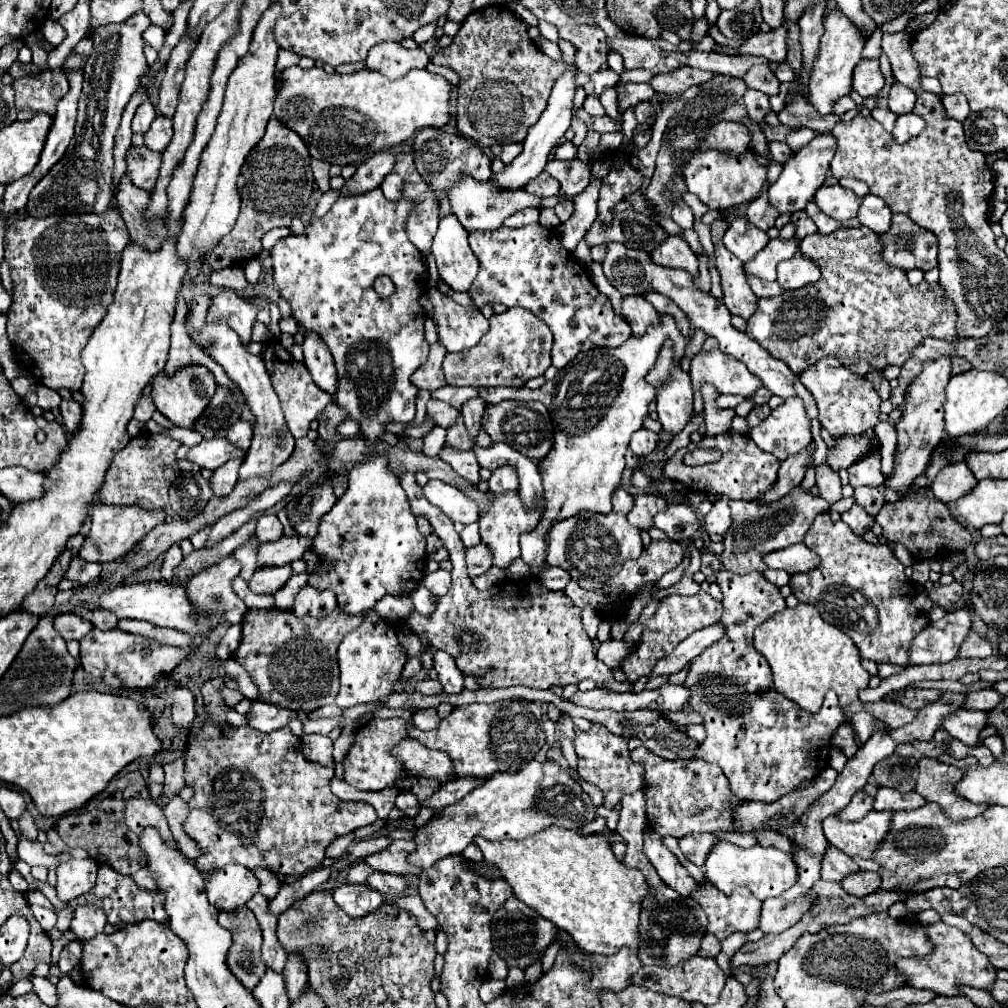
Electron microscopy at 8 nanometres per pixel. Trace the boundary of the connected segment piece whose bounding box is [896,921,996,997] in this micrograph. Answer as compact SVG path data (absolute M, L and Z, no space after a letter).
M940 921L936 925L928 925L928 937L936 945L934 953L930 953L926 957L898 959L898 963L896 963L898 973L906 977L908 985L912 985L916 989L930 989L938 995L948 995L948 997L962 995L958 991L960 985L970 985L976 989L992 987L992 981L996 981L996 969L990 965L988 957L972 945L968 935L964 935L960 929Z

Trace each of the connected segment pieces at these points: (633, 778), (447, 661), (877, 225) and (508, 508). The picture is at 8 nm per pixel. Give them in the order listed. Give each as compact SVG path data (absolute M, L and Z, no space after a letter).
M592 723L588 731L576 731L574 749L578 755L578 773L604 793L604 807L614 809L620 805L624 795L630 795L632 791L644 787L644 767L630 759L628 739L622 735L612 735L602 723Z
M438 651L434 655L434 669L436 669L438 681L442 683L446 693L462 693L464 691L464 675L458 671L454 659L448 653Z
M876 195L862 197L862 207L858 211L858 221L864 227L868 227L874 233L882 235L890 229L890 217L892 217L892 213L880 197L876 197Z
M506 491L504 495L494 495L490 493L492 503L488 505L488 511L484 511L484 515L480 515L480 537L482 541L486 541L486 545L490 547L492 555L494 555L494 567L506 569L516 557L520 557L520 545L518 545L518 537L524 531L530 531L538 525L542 511L528 511L528 507L524 507L518 491Z

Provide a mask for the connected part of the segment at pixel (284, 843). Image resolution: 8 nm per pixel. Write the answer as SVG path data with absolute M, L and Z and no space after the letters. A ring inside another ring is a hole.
M222 677L204 683L202 697L206 715L202 719L200 731L190 739L184 759L184 781L188 787L194 789L194 797L188 801L190 811L184 821L184 831L204 849L204 855L200 855L194 863L198 869L238 863L248 869L270 869L278 875L310 873L322 865L324 851L336 837L348 835L364 825L374 825L378 815L368 803L340 801L336 795L332 795L330 779L335 774L335 764L324 767L306 761L302 755L302 741L290 731L290 727L276 729L272 733L260 733L252 727L233 727L228 724L224 719L229 708L224 704L224 697L220 693L222 687ZM200 743L204 743L208 749L206 783L196 783L196 749ZM232 771L248 775L250 779L232 779Z

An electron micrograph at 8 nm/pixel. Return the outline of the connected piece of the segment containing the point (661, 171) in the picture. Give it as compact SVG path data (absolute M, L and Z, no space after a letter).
M714 75L714 79L710 79L708 83L702 83L700 93L692 101L688 101L684 105L684 109L678 111L668 121L666 133L662 137L662 147L656 157L656 171L654 171L650 185L646 187L646 197L656 207L658 213L670 215L674 203L682 197L682 191L686 191L686 183L684 183L680 171L682 171L684 163L702 149L700 145L704 143L712 125L716 125L720 121L728 121L728 117L732 117L732 121L752 123L752 119L748 117L746 105L744 105L746 89L748 87L746 87L744 79L736 79L736 77L728 77L728 75Z

